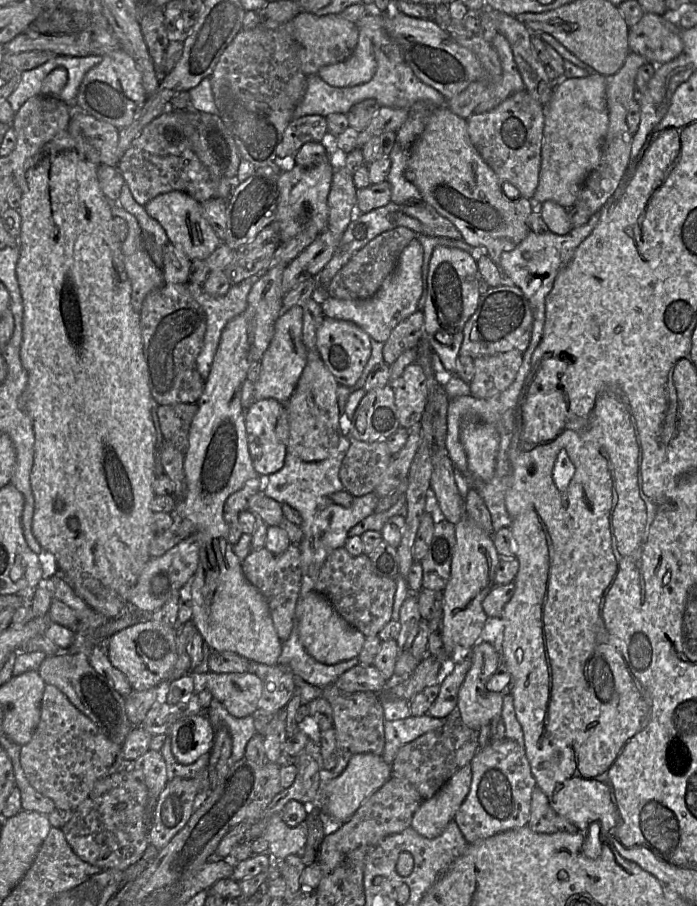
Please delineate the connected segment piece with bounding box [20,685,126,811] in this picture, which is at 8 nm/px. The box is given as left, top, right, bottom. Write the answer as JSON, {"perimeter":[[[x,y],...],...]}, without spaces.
{"perimeter":[[[53,685],[45,686],[40,721],[32,739],[21,746],[20,760],[27,780],[38,792],[52,799],[57,809],[72,811],[88,797],[98,780],[126,765],[123,746],[104,735]]]}

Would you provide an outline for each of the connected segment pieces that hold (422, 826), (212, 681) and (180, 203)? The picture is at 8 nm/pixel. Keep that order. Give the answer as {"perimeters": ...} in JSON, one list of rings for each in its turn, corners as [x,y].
{"perimeters":[[[[471,765],[458,770],[430,799],[423,800],[414,813],[411,828],[434,839],[440,836],[467,797],[472,779]]],[[[208,672],[200,676],[194,676],[198,679],[199,686],[204,687],[218,700],[232,715],[236,718],[252,716],[257,712],[258,703],[262,697],[263,681],[253,673],[214,673]]],[[[171,191],[160,194],[144,207],[149,216],[158,221],[165,229],[169,242],[182,250],[191,261],[207,260],[222,242],[206,220],[201,203],[185,193]]]]}

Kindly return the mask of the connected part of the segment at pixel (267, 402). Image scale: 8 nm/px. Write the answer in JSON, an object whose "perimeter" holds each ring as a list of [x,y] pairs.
{"perimeter":[[[272,398],[254,400],[245,410],[245,428],[251,461],[258,475],[267,477],[279,471],[284,465],[289,441],[285,405]]]}

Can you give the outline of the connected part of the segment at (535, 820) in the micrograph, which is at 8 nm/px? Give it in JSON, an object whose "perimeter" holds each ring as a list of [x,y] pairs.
{"perimeter":[[[537,786],[532,791],[527,826],[536,833],[577,832],[577,827],[573,823],[558,815],[551,808],[547,796]]]}

